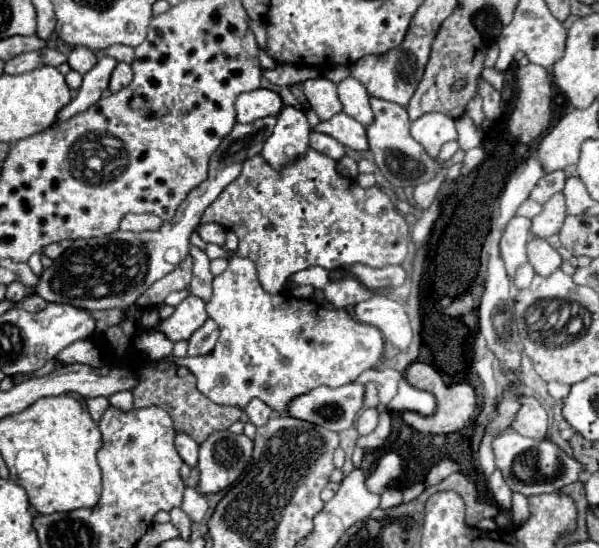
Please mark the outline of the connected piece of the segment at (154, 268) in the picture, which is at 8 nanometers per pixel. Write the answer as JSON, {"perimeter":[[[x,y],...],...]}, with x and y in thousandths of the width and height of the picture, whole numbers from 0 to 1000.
{"perimeter":[[[461,212],[434,215],[421,223],[421,237],[411,237],[411,226],[394,226],[391,237],[371,255],[367,270],[357,277],[351,292],[351,321],[331,343],[324,343],[311,365],[294,383],[290,405],[274,405],[260,423],[204,423],[194,420],[180,434],[154,434],[154,438],[124,438],[117,453],[77,489],[57,522],[53,533],[70,540],[77,551],[107,551],[124,562],[140,566],[180,566],[204,562],[214,569],[214,580],[200,591],[184,597],[175,609],[184,639],[194,650],[207,650],[217,639],[220,613],[227,609],[230,566],[224,551],[234,536],[240,536],[260,511],[287,496],[307,467],[314,467],[317,427],[327,420],[337,387],[364,361],[364,354],[401,318],[404,296],[427,285],[437,274],[437,263],[454,245],[461,226]]]}

